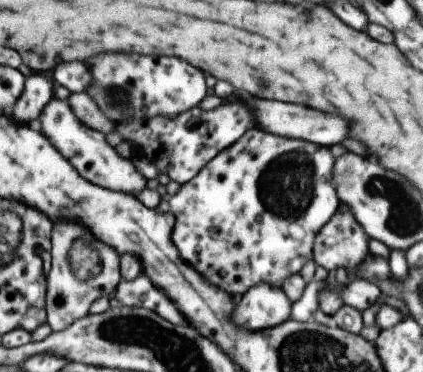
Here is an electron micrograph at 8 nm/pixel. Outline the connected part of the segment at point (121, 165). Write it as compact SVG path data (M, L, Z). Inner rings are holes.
M51 98L41 110L41 114L37 116L37 120L33 125L49 139L55 150L87 182L99 184L107 190L115 190L115 192L121 192L121 194L131 194L131 196L145 188L147 180L133 166L131 158L119 157L115 149L105 141L105 135L81 124L64 100Z

